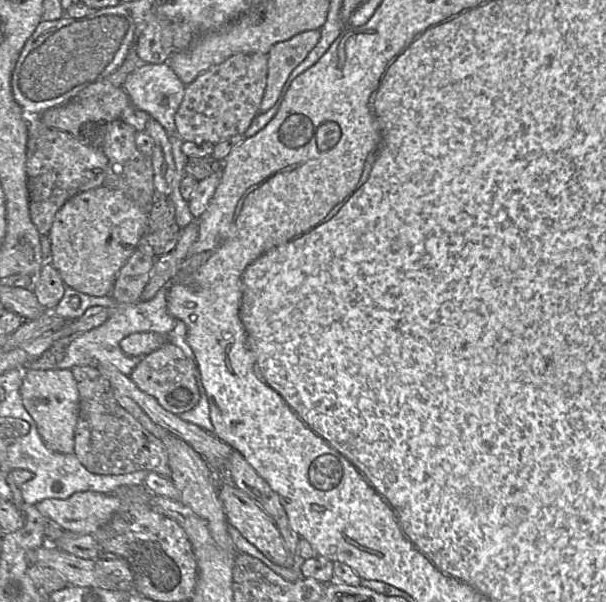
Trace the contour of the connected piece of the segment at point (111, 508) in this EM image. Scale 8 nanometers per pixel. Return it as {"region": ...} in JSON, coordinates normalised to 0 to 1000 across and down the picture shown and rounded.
{"region":[[[144,816],[107,831],[74,829],[56,841],[107,884],[152,889],[196,849],[200,832],[186,821]]]}

